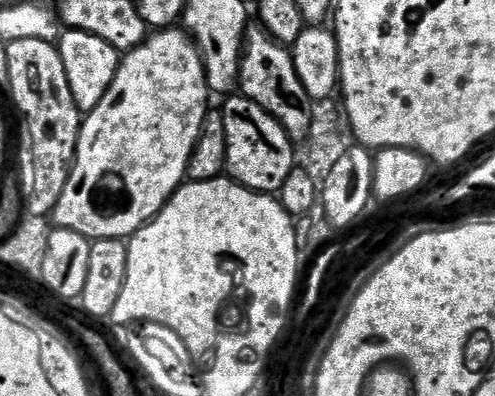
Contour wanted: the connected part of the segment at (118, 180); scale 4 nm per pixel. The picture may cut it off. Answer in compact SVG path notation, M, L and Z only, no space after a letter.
M155 30L140 46L125 52L116 77L112 77L112 85L108 85L108 93L83 118L74 167L68 185L64 185L64 193L60 193L60 201L56 201L53 226L72 229L91 241L129 240L144 224L155 219L186 179L192 149L206 120L206 98L211 95L206 86L206 65L198 46L185 30Z

